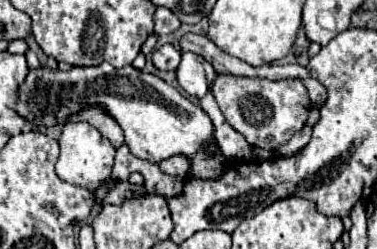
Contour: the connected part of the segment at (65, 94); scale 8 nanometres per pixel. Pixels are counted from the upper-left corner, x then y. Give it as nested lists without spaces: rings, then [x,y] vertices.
[[[110,63],[96,67],[72,67],[70,71],[52,71],[48,67],[32,69],[26,81],[18,89],[16,113],[22,115],[32,127],[50,127],[66,123],[68,117],[86,105],[100,103],[122,127],[126,145],[130,151],[152,163],[182,155],[190,161],[188,177],[218,179],[226,169],[226,157],[216,151],[208,153],[208,145],[214,143],[214,125],[200,105],[194,105],[178,89],[162,81],[158,75],[134,69],[126,65],[122,69]]]

